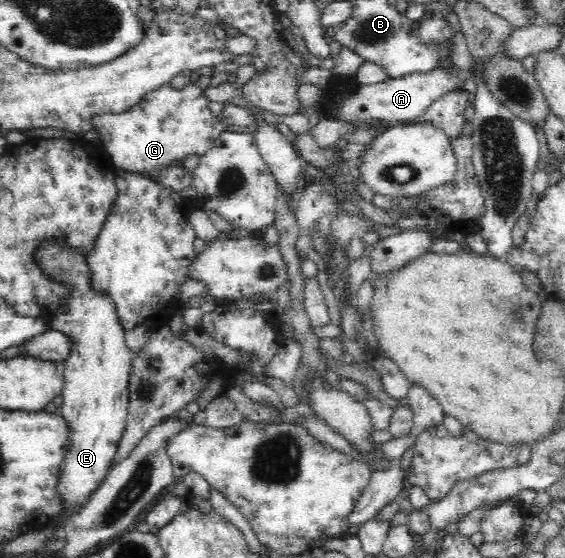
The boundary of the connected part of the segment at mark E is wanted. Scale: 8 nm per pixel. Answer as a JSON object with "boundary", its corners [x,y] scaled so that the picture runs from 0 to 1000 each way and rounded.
{"boundary":[[[81,432],[64,450],[64,466],[92,498],[129,514],[129,525],[87,579],[88,590],[113,595],[127,609],[127,633],[113,647],[112,722],[103,735],[120,763],[120,785],[97,866],[106,923],[127,925],[156,901],[159,887],[195,844],[219,781],[228,728],[225,676],[235,636],[218,618],[221,593],[209,582],[202,545],[191,530],[181,532],[159,520],[152,457],[140,457],[112,432]]]}

